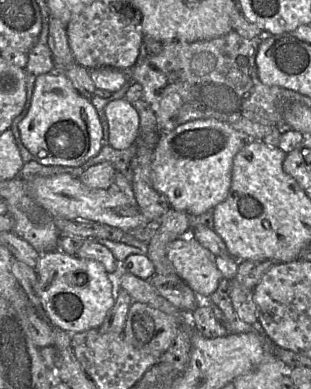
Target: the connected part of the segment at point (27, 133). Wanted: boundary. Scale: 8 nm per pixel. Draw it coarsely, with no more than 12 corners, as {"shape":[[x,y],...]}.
{"shape":[[55,70],[19,131],[33,160],[81,166],[103,147],[95,107]]}

